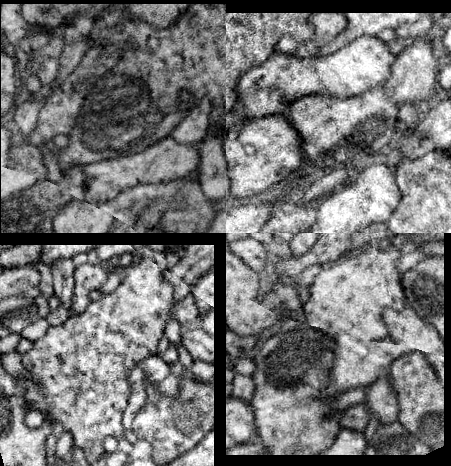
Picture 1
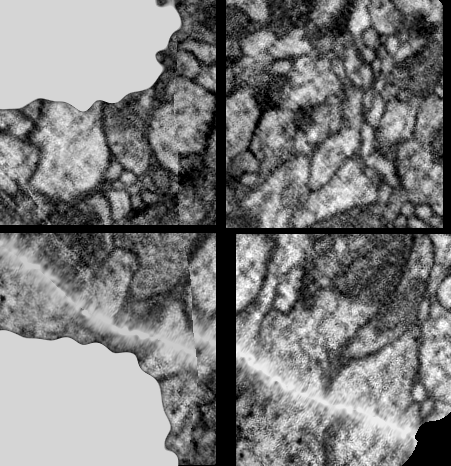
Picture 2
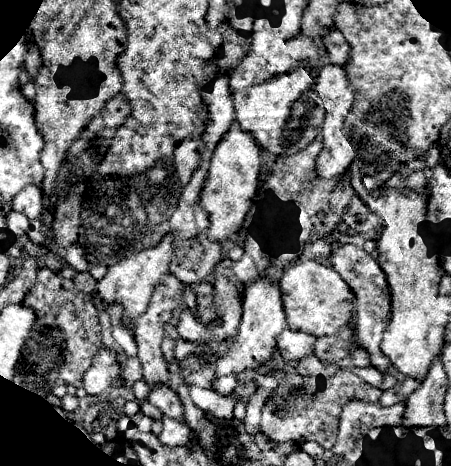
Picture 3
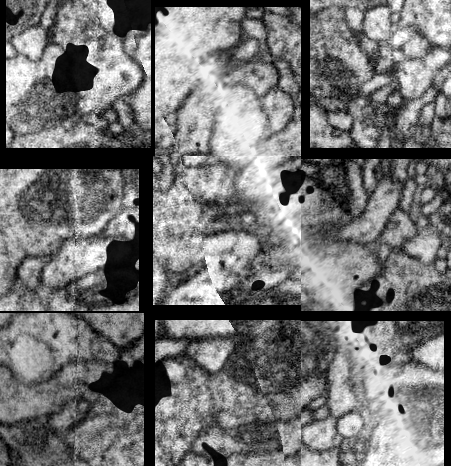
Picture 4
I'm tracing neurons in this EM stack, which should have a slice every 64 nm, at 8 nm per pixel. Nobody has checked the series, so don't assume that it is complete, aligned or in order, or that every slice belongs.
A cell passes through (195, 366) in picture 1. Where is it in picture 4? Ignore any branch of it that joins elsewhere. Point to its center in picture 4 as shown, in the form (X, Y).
(287, 82)

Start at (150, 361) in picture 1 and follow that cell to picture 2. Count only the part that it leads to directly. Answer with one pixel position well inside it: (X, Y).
(295, 43)

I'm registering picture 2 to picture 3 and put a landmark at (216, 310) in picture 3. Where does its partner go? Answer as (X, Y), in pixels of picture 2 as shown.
(282, 132)

